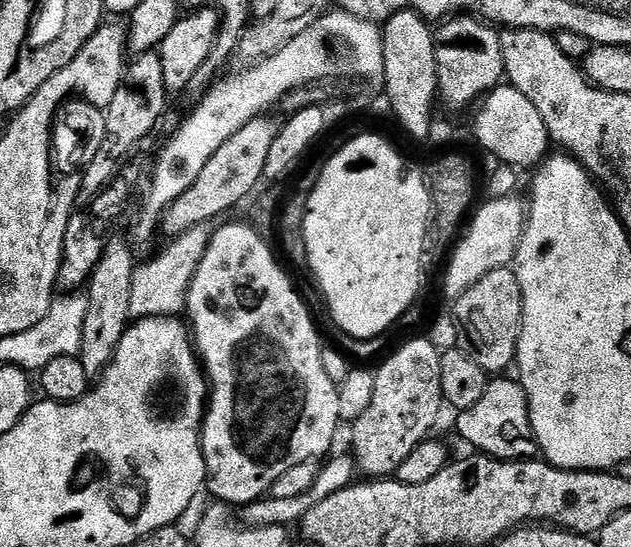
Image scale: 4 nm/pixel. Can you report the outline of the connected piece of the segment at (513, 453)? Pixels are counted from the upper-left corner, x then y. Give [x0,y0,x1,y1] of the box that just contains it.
[457,377,539,459]

